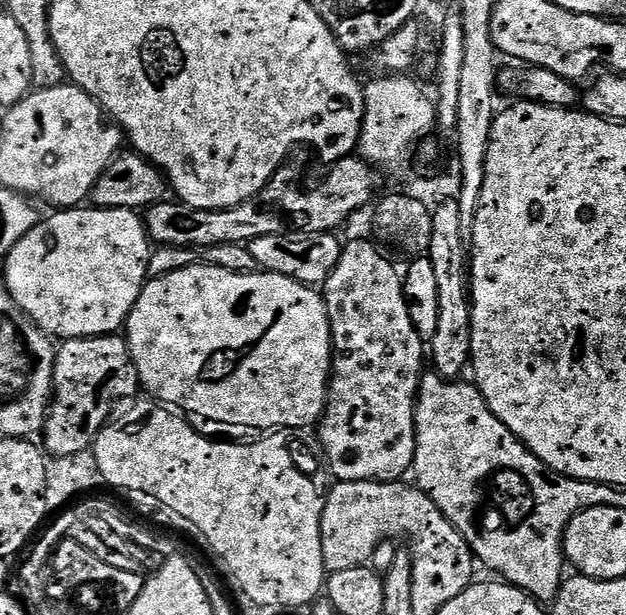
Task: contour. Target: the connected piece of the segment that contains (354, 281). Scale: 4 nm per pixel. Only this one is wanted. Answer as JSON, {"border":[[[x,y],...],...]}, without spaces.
{"border":[[[357,238],[341,247],[339,264],[323,283],[323,297],[333,337],[333,369],[329,398],[321,415],[321,446],[333,465],[337,482],[399,482],[408,475],[415,460],[415,408],[421,375],[427,366],[427,346],[407,312],[405,283],[377,251],[378,243]]]}

